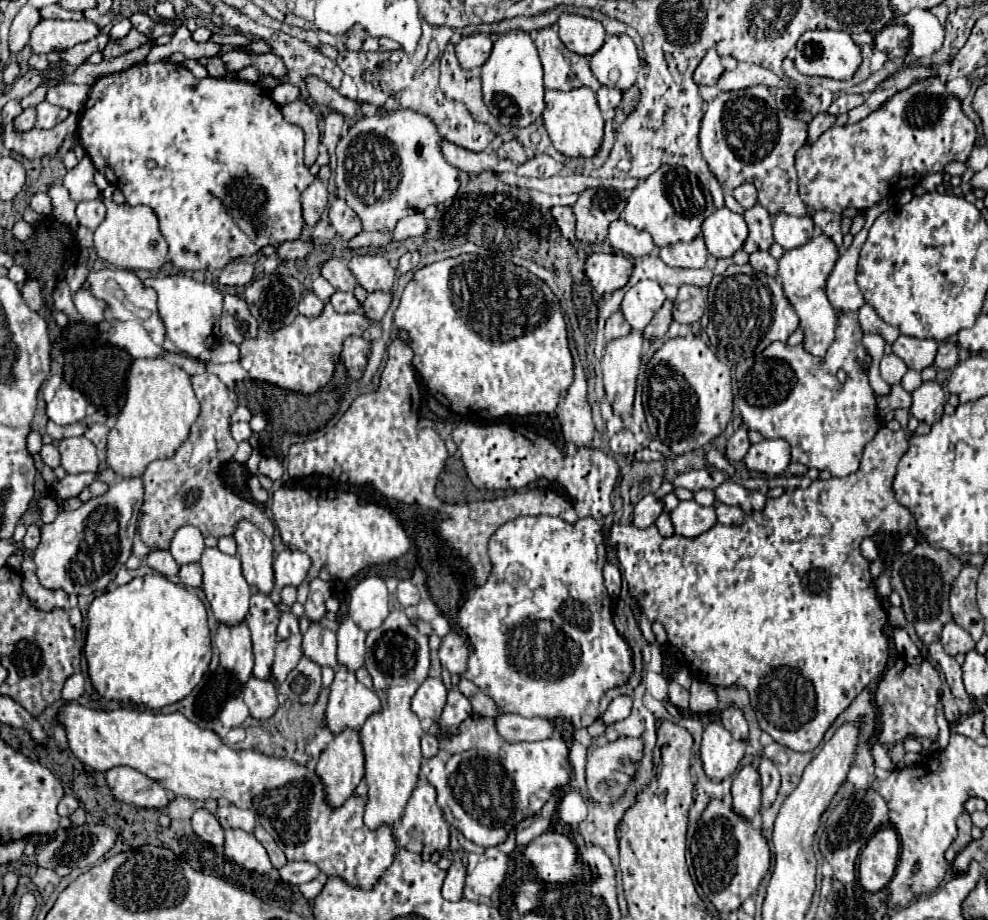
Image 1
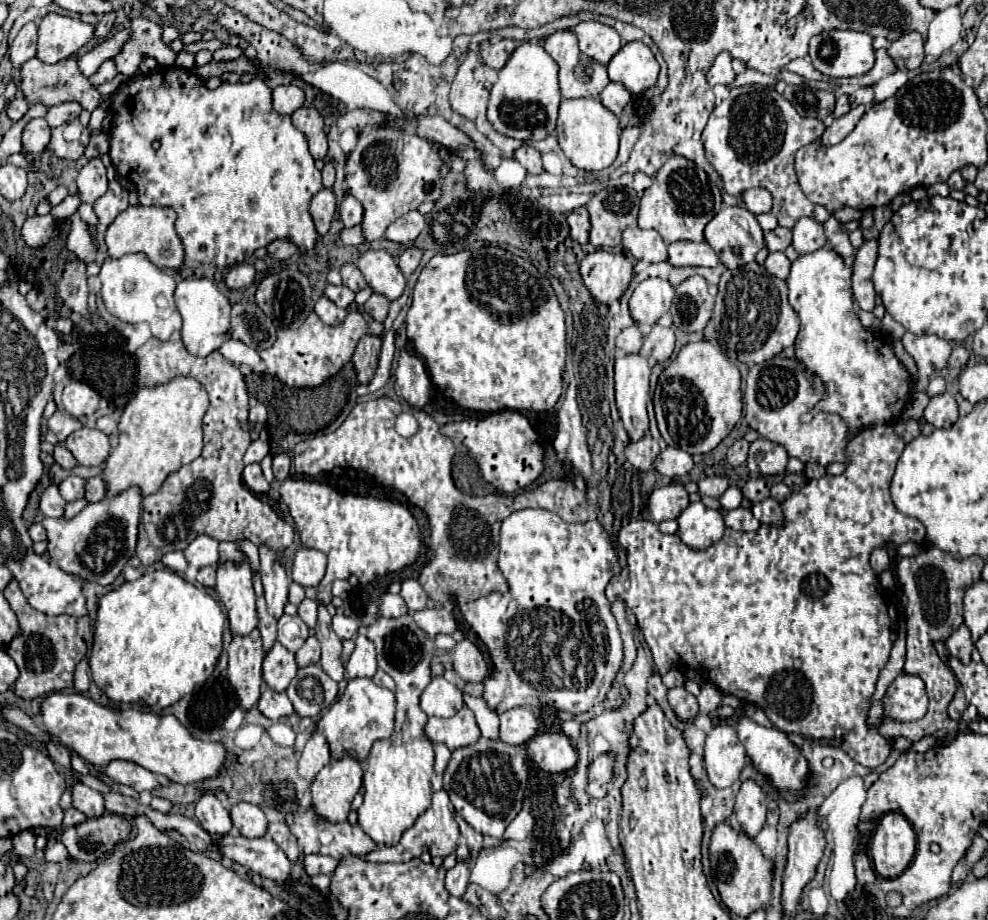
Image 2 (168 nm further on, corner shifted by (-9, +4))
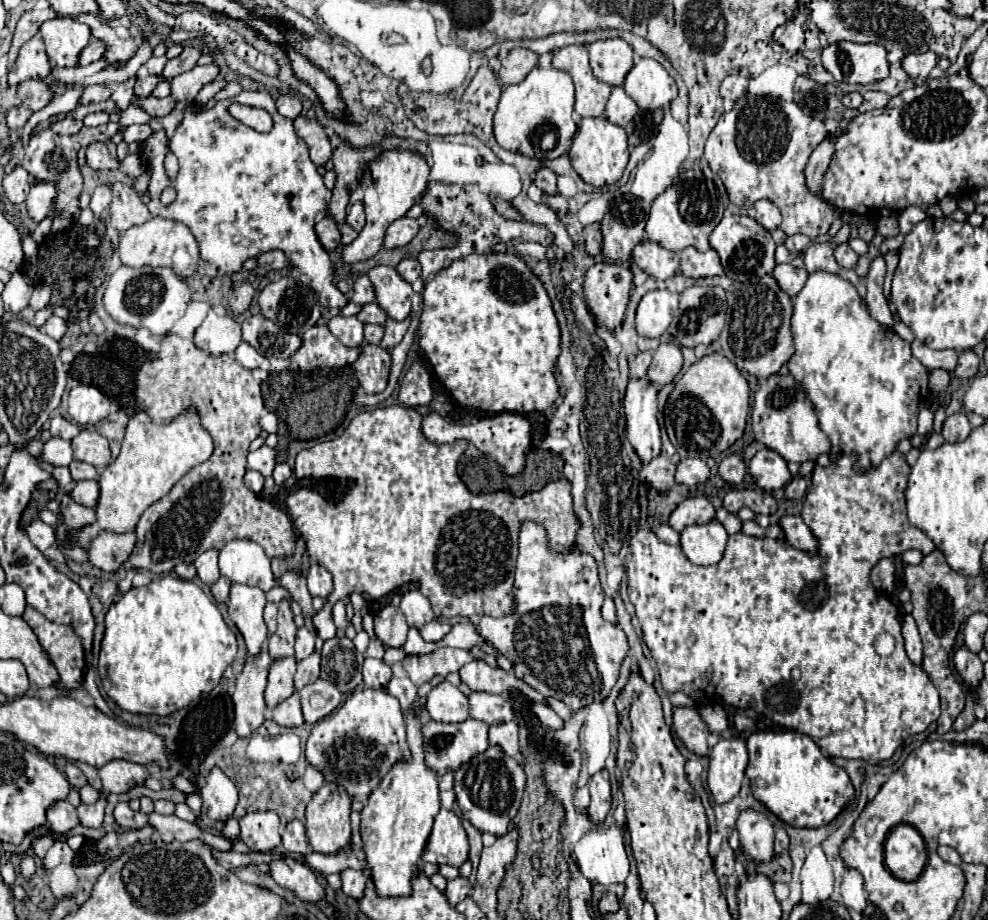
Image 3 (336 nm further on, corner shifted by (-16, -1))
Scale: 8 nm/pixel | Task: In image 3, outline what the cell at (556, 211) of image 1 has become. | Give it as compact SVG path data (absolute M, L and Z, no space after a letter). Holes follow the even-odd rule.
M590 224L584 228L582 232L582 240L586 244L586 252L590 256L598 256L602 250L602 232L600 232L600 224Z

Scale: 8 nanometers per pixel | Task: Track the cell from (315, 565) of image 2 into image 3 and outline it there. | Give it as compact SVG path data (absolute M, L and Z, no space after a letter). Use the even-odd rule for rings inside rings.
M312 564L310 566L310 572L308 572L306 580L308 580L308 590L310 590L312 596L326 598L332 592L332 576L320 564Z

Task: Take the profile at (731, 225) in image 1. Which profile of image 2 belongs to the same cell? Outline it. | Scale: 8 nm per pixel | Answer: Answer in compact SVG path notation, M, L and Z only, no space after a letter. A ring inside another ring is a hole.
M735 205L735 207L721 209L707 223L707 227L705 227L705 239L715 249L717 257L721 259L721 263L727 269L737 269L741 265L747 265L747 263L755 261L757 251L765 247L765 243L763 243L763 231L761 231L755 215L749 213L749 209L745 209L743 205Z

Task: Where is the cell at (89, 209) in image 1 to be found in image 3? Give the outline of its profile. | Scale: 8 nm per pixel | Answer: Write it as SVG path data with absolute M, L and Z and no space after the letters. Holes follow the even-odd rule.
M114 182L112 186L112 206L110 206L110 214L112 214L112 226L122 234L132 226L144 224L148 218L152 218L152 214L148 212L146 204L140 200L138 192L122 182Z

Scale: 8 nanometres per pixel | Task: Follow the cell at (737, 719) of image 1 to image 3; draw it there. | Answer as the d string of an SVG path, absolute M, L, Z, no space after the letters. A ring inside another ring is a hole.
M754 732L746 740L748 766L746 776L752 780L752 792L774 816L796 828L820 828L830 824L854 798L854 786L848 774L836 766L810 736L784 732Z

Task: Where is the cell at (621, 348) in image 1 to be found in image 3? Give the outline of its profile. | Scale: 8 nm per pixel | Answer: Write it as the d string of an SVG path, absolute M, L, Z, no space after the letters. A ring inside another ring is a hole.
M630 378L628 388L626 388L626 398L624 398L624 412L626 412L626 436L636 450L638 458L642 462L650 462L656 454L662 450L662 440L660 440L660 426L656 420L658 406L656 406L656 386L648 378Z

